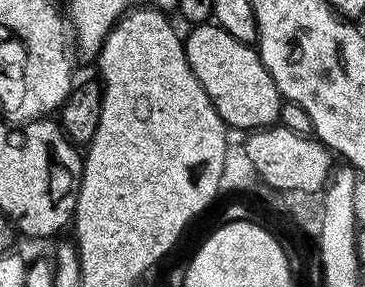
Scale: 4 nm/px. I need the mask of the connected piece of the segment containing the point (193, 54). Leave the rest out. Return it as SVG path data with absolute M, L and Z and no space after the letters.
M213 22L193 25L189 31L190 33L185 33L184 36L188 66L192 66L192 74L196 74L200 86L204 86L204 94L208 94L212 106L220 114L222 121L231 129L257 130L277 125L284 101L278 93L276 82L272 82L272 74L268 74L264 62L258 56L257 47L232 38L228 30Z

